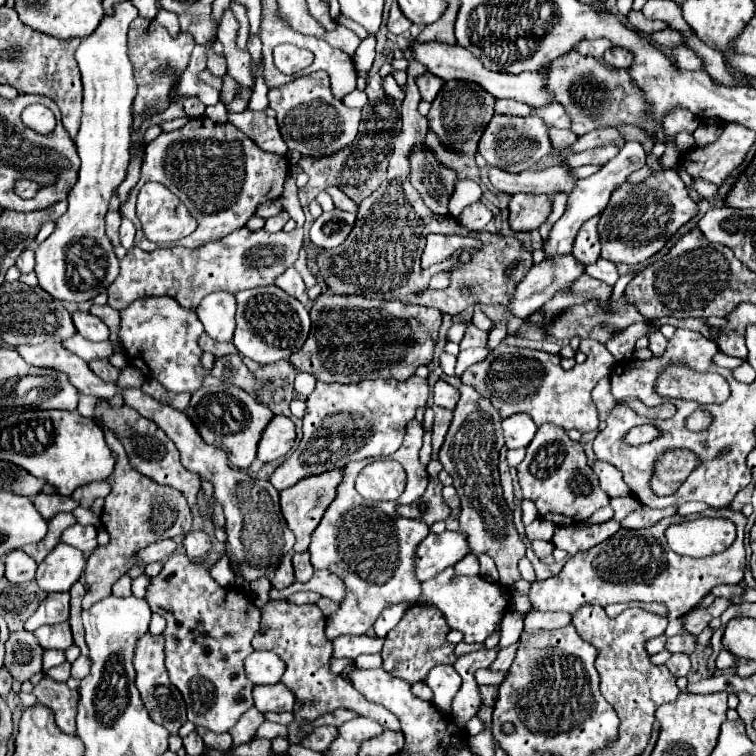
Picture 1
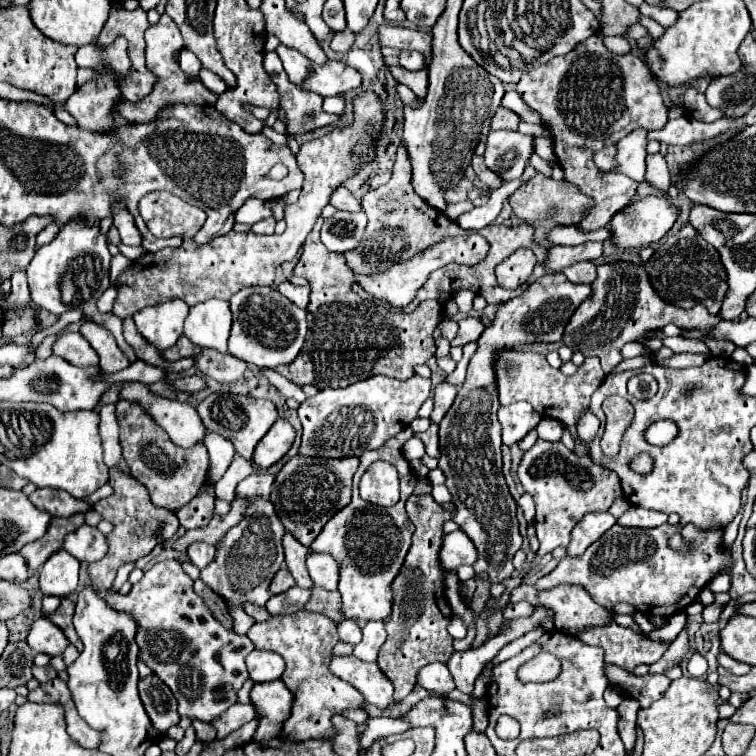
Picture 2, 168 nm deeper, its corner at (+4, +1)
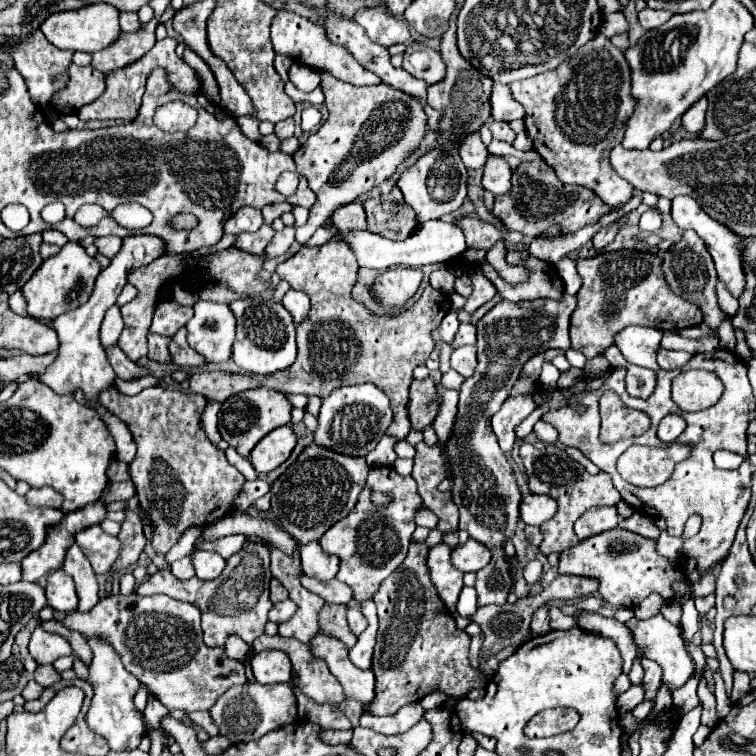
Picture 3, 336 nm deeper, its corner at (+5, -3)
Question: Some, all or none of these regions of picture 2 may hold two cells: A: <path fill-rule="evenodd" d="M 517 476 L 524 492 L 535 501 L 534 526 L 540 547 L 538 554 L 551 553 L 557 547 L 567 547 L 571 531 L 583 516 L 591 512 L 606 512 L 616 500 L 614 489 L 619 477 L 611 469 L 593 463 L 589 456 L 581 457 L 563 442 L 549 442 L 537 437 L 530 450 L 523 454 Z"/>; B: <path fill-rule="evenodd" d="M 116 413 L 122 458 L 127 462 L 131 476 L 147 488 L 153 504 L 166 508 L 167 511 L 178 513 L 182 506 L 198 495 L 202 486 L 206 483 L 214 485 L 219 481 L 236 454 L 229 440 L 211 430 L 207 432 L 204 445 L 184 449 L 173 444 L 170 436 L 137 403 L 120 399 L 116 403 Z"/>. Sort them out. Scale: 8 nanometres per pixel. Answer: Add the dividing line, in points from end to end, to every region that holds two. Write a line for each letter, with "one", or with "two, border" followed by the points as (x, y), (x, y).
A: one
B: two, border (204, 445), (208, 456), (206, 471), (208, 482)

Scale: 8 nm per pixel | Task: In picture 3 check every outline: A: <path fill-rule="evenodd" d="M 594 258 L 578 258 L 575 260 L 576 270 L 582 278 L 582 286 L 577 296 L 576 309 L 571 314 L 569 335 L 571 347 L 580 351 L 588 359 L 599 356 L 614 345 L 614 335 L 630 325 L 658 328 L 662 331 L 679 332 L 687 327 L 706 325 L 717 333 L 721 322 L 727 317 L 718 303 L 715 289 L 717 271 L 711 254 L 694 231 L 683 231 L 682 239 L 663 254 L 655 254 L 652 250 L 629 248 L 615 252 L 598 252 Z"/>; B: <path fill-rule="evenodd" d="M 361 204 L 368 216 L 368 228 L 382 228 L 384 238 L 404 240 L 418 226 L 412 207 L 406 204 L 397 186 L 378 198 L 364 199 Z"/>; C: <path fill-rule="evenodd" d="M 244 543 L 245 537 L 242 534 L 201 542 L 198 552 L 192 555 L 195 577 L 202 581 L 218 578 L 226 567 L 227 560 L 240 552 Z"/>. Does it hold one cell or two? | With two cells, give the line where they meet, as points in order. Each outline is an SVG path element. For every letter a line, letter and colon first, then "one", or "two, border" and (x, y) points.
A: two, border (662, 254), (661, 268), (666, 283), (673, 291), (699, 308), (702, 314), (702, 322)
B: one
C: two, border (200, 548), (216, 551), (226, 561)

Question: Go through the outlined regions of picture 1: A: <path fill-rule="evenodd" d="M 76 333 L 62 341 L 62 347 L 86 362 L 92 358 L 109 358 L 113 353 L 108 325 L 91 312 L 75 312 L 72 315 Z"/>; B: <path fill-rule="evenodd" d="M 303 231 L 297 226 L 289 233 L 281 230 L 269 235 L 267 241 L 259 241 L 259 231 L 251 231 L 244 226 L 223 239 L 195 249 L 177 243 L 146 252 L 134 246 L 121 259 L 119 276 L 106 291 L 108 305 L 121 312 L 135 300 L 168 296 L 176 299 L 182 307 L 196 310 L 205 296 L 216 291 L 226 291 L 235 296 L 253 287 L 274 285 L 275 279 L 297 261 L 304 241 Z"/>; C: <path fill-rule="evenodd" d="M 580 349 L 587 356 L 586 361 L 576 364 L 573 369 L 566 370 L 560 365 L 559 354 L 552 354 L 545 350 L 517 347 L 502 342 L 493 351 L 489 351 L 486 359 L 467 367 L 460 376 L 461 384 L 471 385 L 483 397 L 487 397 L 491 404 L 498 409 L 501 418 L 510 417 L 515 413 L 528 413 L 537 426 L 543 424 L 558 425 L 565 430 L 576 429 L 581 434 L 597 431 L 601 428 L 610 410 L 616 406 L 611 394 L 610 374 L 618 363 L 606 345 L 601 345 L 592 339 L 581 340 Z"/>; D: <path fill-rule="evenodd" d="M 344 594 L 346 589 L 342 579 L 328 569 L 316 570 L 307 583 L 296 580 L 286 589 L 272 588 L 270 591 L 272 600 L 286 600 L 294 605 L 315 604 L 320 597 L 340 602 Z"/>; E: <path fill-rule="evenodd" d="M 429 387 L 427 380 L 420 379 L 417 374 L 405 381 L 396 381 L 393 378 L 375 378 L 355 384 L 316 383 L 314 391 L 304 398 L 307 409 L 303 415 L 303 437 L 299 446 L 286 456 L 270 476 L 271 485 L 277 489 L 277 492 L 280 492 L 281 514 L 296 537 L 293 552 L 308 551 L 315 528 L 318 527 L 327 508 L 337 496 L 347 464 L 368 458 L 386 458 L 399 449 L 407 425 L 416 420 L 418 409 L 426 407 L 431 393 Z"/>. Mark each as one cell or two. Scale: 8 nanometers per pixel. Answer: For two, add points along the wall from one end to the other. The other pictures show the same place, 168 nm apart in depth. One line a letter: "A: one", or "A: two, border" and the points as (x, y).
A: two, border (76, 332), (79, 332), (89, 340), (108, 340)
B: one
C: two, border (609, 376), (605, 375), (592, 388), (591, 392), (592, 401), (602, 423)
D: two, border (320, 596), (310, 589), (293, 592), (285, 599)
E: two, border (343, 468), (327, 469), (317, 474), (307, 475), (279, 491)

